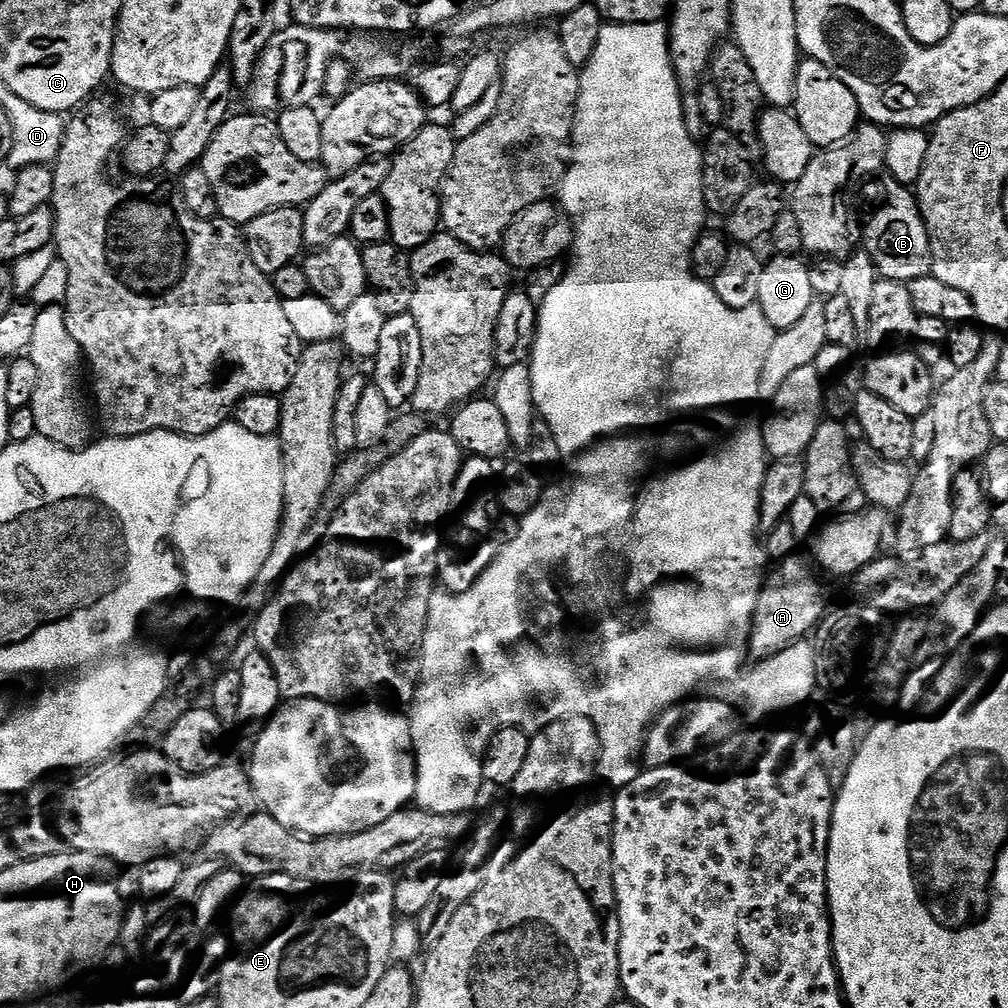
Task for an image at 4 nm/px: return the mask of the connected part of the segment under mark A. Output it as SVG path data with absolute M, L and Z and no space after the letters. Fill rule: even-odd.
M797 554L779 561L777 568L780 569L773 576L771 573L760 589L758 606L752 619L752 632L746 638L746 652L753 661L765 660L792 644L801 643L826 615L828 600L816 581L817 573L813 565L807 559L804 561L802 556Z

